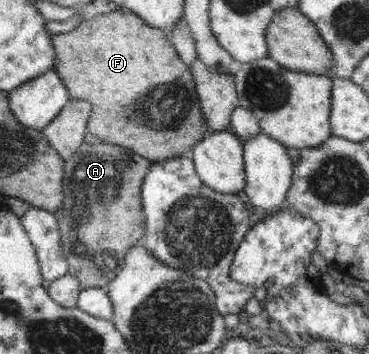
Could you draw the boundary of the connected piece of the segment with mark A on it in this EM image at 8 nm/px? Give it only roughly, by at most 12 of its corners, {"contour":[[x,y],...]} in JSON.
{"contour":[[86,143],[54,213],[69,273],[107,289],[146,233],[152,161]]}

